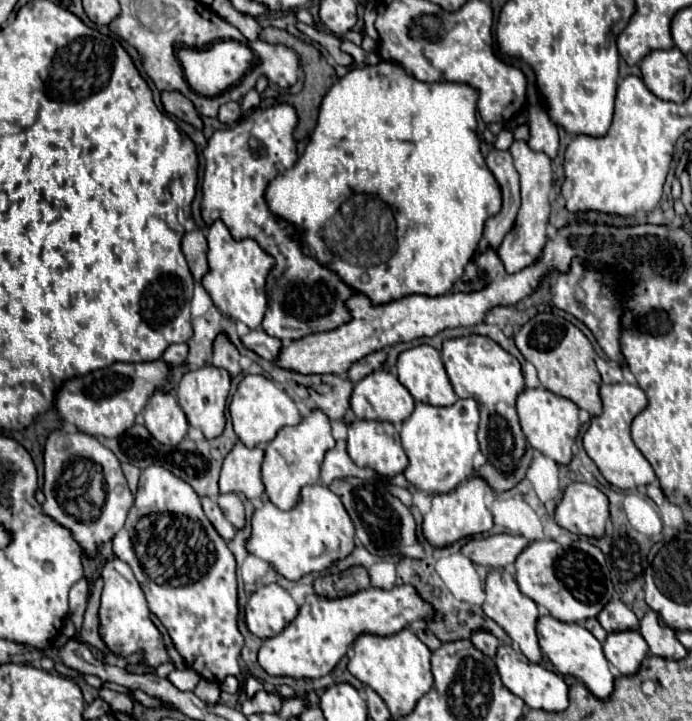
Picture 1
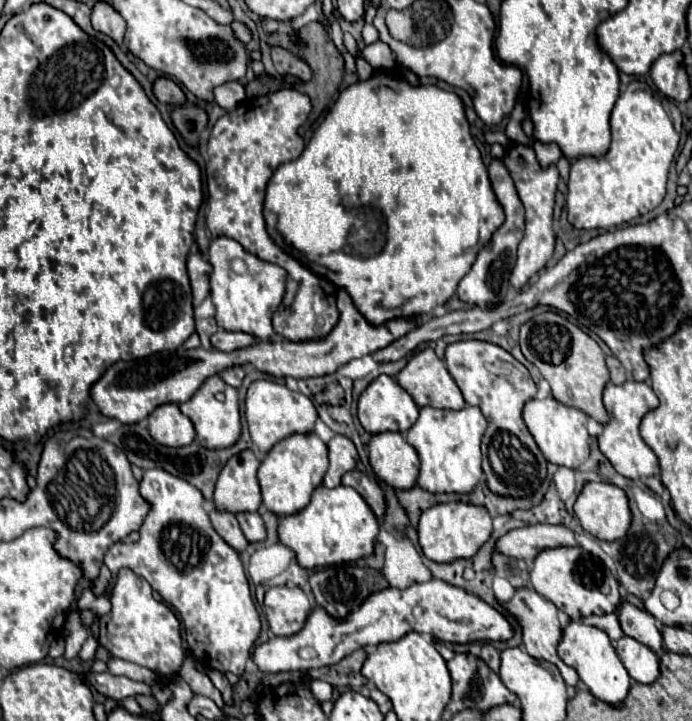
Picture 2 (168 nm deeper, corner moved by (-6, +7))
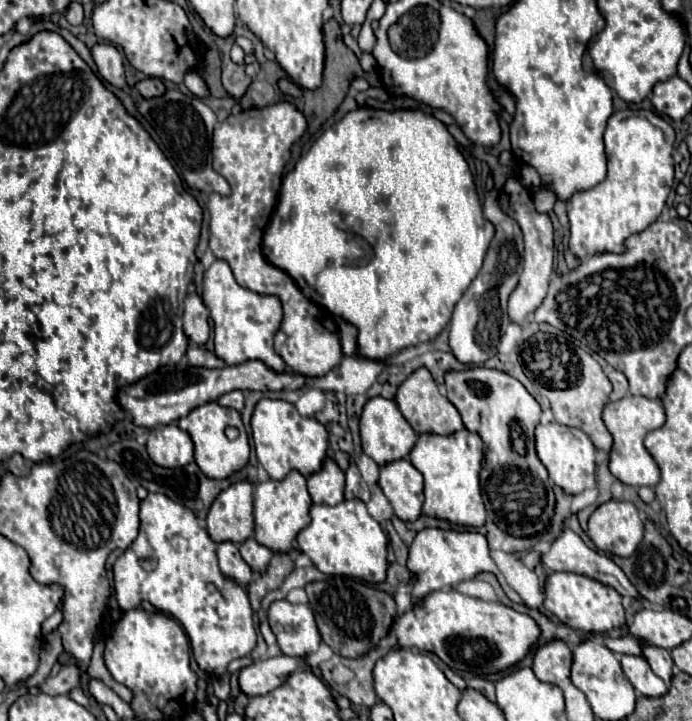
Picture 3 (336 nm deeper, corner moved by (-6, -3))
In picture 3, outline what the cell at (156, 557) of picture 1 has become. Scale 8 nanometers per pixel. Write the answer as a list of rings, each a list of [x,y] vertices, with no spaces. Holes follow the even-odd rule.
[[[149,494],[141,502],[139,520],[139,536],[113,564],[113,580],[121,610],[137,608],[143,600],[149,600],[155,610],[173,616],[183,626],[199,668],[209,676],[223,676],[231,660],[249,656],[255,648],[257,634],[253,628],[253,612],[249,606],[247,592],[239,588],[233,580],[223,578],[221,570],[217,568],[217,544],[209,538],[205,528],[199,528],[197,516],[189,508],[169,500],[163,494]]]

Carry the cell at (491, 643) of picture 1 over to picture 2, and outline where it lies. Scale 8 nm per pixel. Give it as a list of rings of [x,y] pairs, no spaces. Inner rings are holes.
[[[483,644],[483,650],[481,650],[481,658],[489,664],[489,668],[493,668],[495,672],[499,670],[499,652],[491,646],[491,644]]]

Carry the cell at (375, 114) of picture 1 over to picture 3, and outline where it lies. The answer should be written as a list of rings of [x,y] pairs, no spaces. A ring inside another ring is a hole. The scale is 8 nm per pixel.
[[[357,108],[357,110],[349,112],[341,122],[331,126],[321,138],[317,138],[317,142],[311,146],[311,150],[305,156],[301,156],[299,162],[295,164],[295,168],[285,176],[285,180],[281,184],[279,204],[269,222],[269,228],[265,229],[261,248],[263,256],[269,260],[269,264],[281,268],[293,280],[303,278],[321,296],[319,298],[321,306],[325,306],[331,314],[341,316],[345,322],[349,322],[357,328],[357,354],[361,358],[385,360],[389,356],[399,354],[403,348],[411,348],[421,342],[431,342],[431,340],[435,340],[435,336],[439,336],[443,332],[443,328],[449,324],[449,318],[451,318],[451,312],[453,312],[457,300],[463,296],[465,288],[469,288],[469,284],[481,270],[481,264],[483,264],[483,258],[487,254],[493,234],[495,234],[493,224],[485,222],[485,218],[483,218],[481,202],[475,192],[475,184],[473,184],[469,166],[467,166],[463,154],[459,152],[457,142],[447,132],[443,122],[439,122],[437,118],[433,118],[421,110],[417,110],[417,112],[415,110],[383,112],[383,110],[373,110],[373,108]]]

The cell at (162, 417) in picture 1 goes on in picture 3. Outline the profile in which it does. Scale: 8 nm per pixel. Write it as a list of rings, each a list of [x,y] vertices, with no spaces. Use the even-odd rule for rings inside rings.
[[[175,424],[157,426],[147,438],[149,458],[161,468],[179,468],[193,462],[193,440]]]

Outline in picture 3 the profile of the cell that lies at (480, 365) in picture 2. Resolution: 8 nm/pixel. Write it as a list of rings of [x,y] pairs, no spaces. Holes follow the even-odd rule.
[[[469,368],[463,372],[449,372],[445,376],[445,388],[449,402],[459,410],[463,424],[469,432],[475,432],[483,440],[484,464],[481,470],[481,490],[487,508],[487,518],[503,532],[527,538],[547,530],[555,496],[545,466],[535,454],[535,426],[539,424],[541,408],[537,400],[525,390],[525,386],[509,374],[491,368]],[[517,422],[527,436],[527,454],[519,456],[511,446],[511,424]]]

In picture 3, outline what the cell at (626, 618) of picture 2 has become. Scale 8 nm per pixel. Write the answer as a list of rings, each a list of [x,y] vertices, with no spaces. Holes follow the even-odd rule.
[[[643,646],[643,654],[651,666],[651,670],[665,680],[665,684],[671,684],[673,678],[673,658],[669,650],[663,648],[651,648],[651,646]]]

